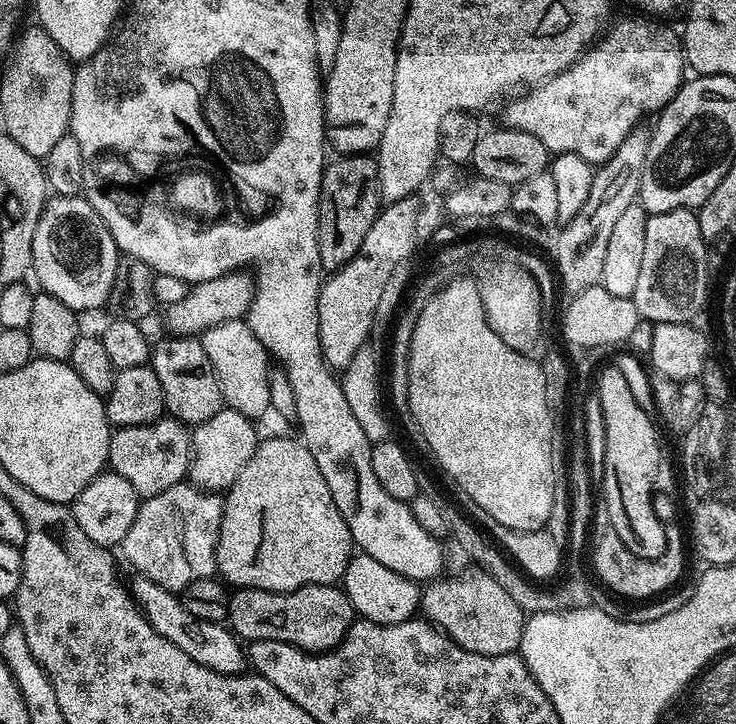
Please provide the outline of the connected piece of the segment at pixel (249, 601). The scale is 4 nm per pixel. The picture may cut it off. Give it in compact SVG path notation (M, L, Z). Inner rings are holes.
M308 584L293 592L267 592L257 588L236 588L228 598L227 627L241 641L273 640L286 642L303 652L330 652L344 643L354 609L343 587L336 584Z

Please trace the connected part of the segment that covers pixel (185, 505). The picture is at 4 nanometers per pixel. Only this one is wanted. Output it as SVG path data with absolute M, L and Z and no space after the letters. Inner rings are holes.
M188 482L170 486L170 490L162 490L162 494L141 499L138 514L130 525L130 530L126 530L126 538L122 545L124 556L128 559L129 566L140 572L136 574L143 579L153 580L158 586L179 594L186 586L190 586L190 582L217 575L216 547L223 513L224 502L217 493L205 492Z

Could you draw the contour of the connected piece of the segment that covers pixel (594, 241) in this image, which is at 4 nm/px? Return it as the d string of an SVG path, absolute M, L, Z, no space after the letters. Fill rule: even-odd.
M637 130L624 139L615 154L593 171L590 198L586 198L586 206L578 210L578 214L569 224L563 225L564 233L557 238L554 249L556 258L554 268L558 273L559 283L564 283L568 294L599 285L602 265L606 259L606 246L610 242L615 222L622 215L622 210L626 210L626 206L635 204L638 200L648 138L647 131Z

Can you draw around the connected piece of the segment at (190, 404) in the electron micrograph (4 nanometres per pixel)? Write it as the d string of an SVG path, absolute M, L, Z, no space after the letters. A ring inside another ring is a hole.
M190 336L167 339L150 352L150 367L154 374L158 374L158 382L162 385L167 415L185 426L195 426L206 422L206 418L214 418L222 407L222 397L214 366L210 366L210 358L206 358L206 350L202 350L199 339Z

